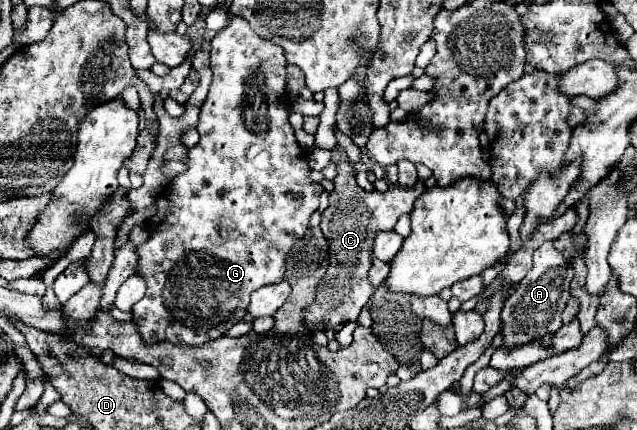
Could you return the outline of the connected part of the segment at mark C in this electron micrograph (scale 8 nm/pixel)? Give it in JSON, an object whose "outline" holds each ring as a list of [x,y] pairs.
{"outline":[[[336,162],[336,178],[334,190],[330,192],[330,206],[322,212],[320,230],[328,240],[328,258],[330,266],[326,270],[324,282],[318,286],[318,296],[312,306],[302,310],[304,330],[328,330],[346,322],[354,322],[362,310],[362,306],[372,296],[372,284],[368,280],[368,272],[372,268],[372,246],[378,232],[392,230],[396,220],[402,214],[410,214],[414,208],[414,200],[422,194],[422,188],[402,190],[392,188],[388,192],[366,192],[356,184],[356,174],[350,162]]]}

